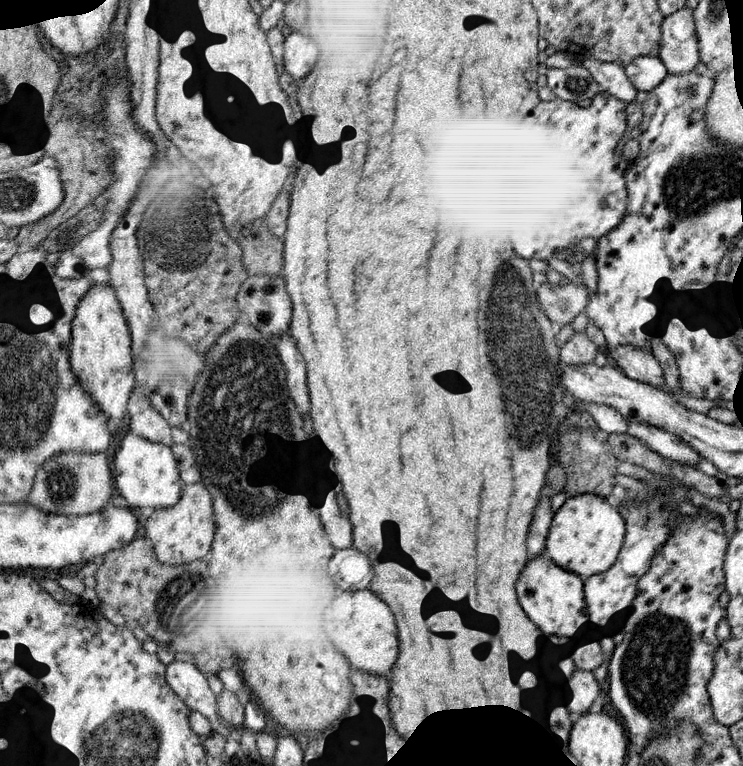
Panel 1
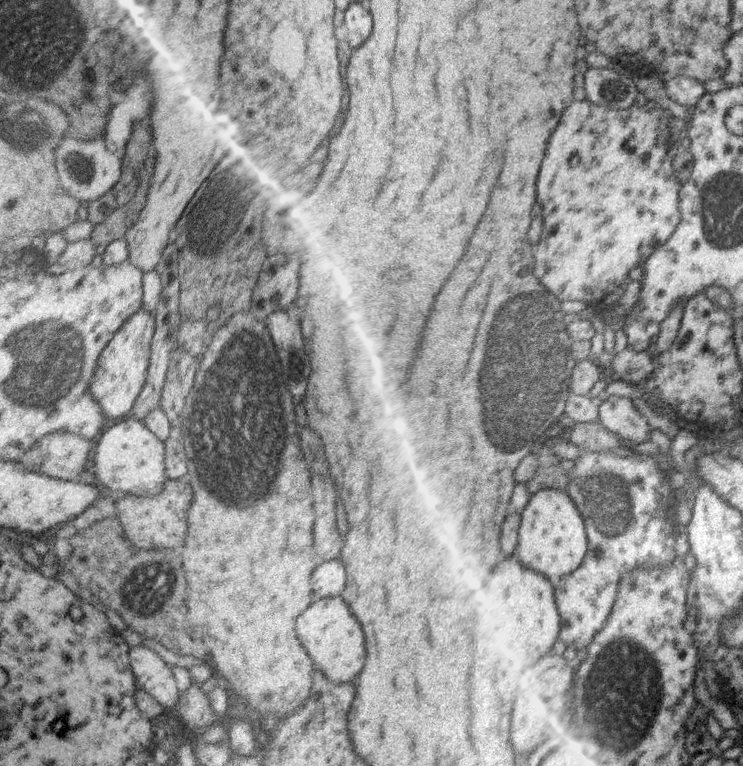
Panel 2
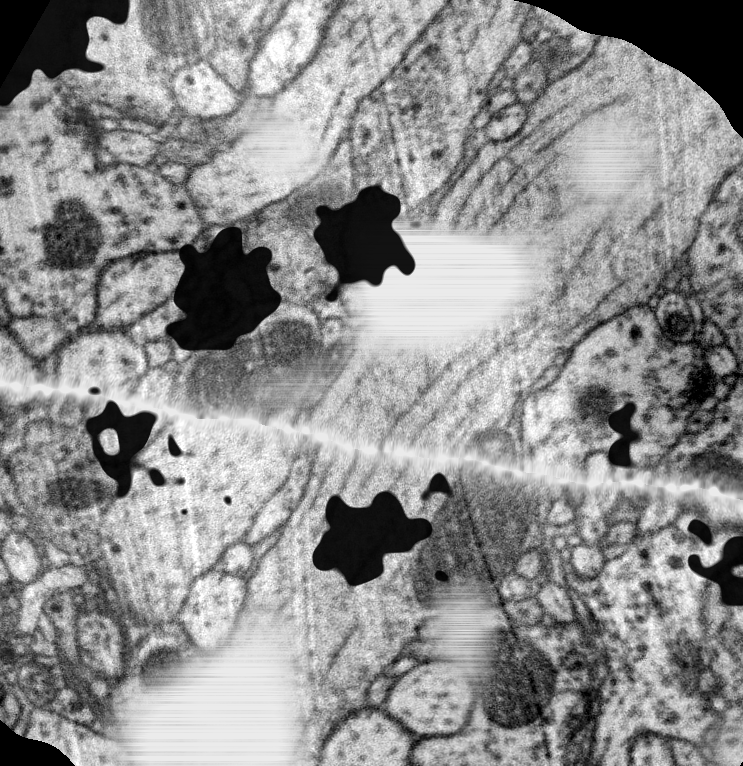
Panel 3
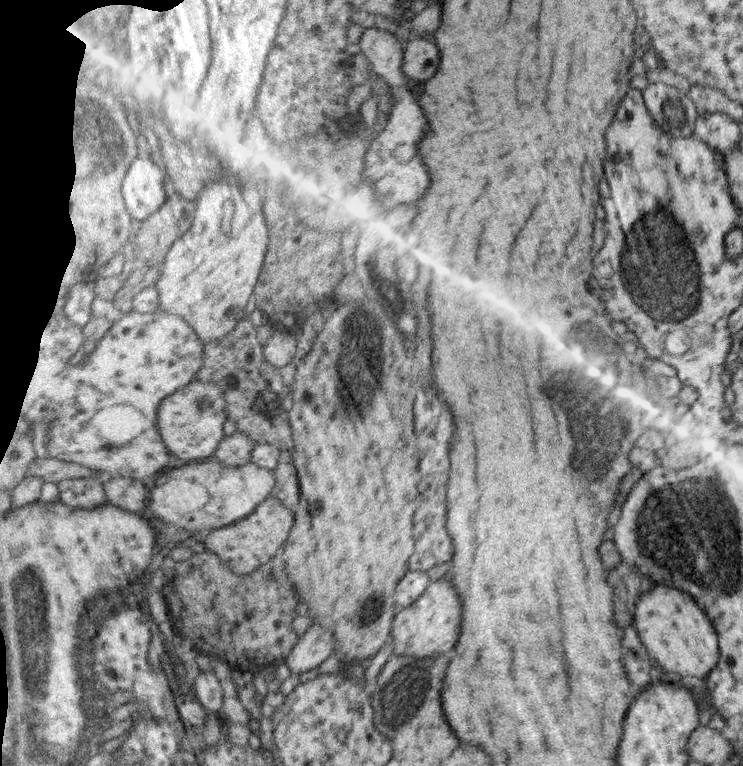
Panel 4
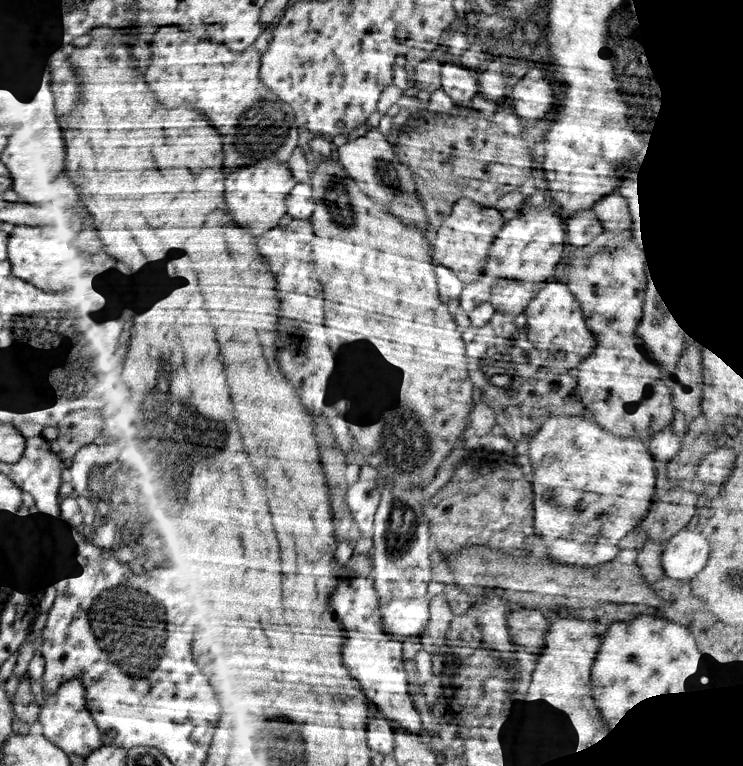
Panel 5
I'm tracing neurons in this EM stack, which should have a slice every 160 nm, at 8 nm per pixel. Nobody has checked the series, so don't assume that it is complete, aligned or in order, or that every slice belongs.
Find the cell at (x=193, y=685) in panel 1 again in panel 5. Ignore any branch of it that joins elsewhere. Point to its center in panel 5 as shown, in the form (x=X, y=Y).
(x=457, y=84)

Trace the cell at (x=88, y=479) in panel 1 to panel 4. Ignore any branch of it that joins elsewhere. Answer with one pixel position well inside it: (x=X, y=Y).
(x=129, y=494)

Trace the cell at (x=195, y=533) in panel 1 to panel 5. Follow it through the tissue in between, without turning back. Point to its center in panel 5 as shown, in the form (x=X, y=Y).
(x=459, y=247)

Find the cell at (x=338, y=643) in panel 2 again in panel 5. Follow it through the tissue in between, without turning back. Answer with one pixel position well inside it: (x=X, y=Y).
(x=255, y=190)

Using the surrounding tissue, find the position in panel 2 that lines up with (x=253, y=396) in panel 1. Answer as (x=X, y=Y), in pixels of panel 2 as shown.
(x=252, y=406)

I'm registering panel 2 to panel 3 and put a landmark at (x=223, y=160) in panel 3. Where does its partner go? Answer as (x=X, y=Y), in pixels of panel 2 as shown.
(x=133, y=211)

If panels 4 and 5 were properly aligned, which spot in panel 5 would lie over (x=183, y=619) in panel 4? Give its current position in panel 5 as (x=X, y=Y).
(x=494, y=135)

